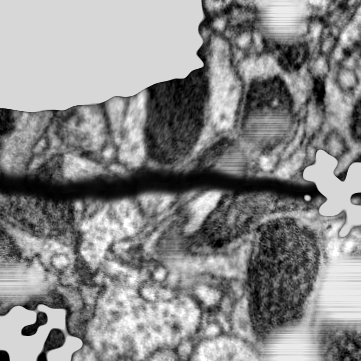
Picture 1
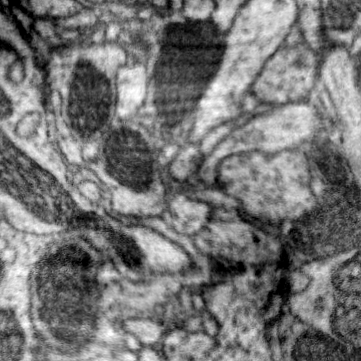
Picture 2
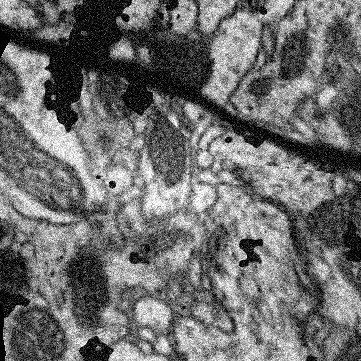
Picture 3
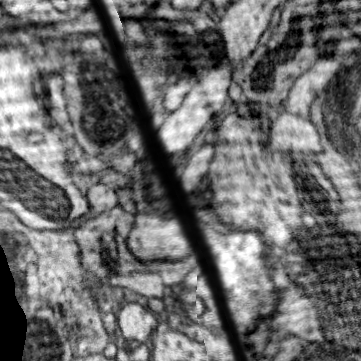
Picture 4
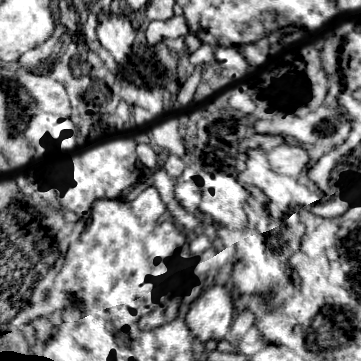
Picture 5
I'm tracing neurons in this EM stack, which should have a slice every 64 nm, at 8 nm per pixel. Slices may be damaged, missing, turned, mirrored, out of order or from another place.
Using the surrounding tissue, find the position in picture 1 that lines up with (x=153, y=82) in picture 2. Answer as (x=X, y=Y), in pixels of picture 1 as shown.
(x=202, y=105)

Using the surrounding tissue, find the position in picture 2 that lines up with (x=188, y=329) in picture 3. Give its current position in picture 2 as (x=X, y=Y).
(x=174, y=338)

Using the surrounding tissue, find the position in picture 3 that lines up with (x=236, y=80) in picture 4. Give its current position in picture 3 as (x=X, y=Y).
(x=230, y=96)

